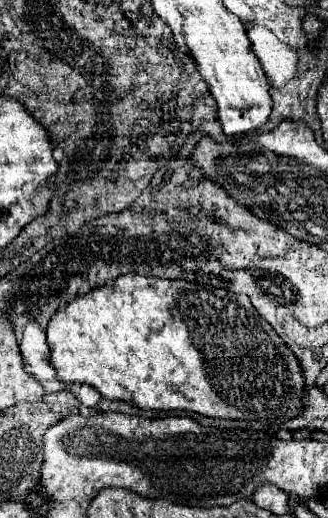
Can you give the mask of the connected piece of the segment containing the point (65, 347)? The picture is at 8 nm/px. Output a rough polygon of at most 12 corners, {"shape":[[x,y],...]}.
{"shape":[[121,275],[57,311],[65,383],[281,425],[299,359],[247,295]]}

